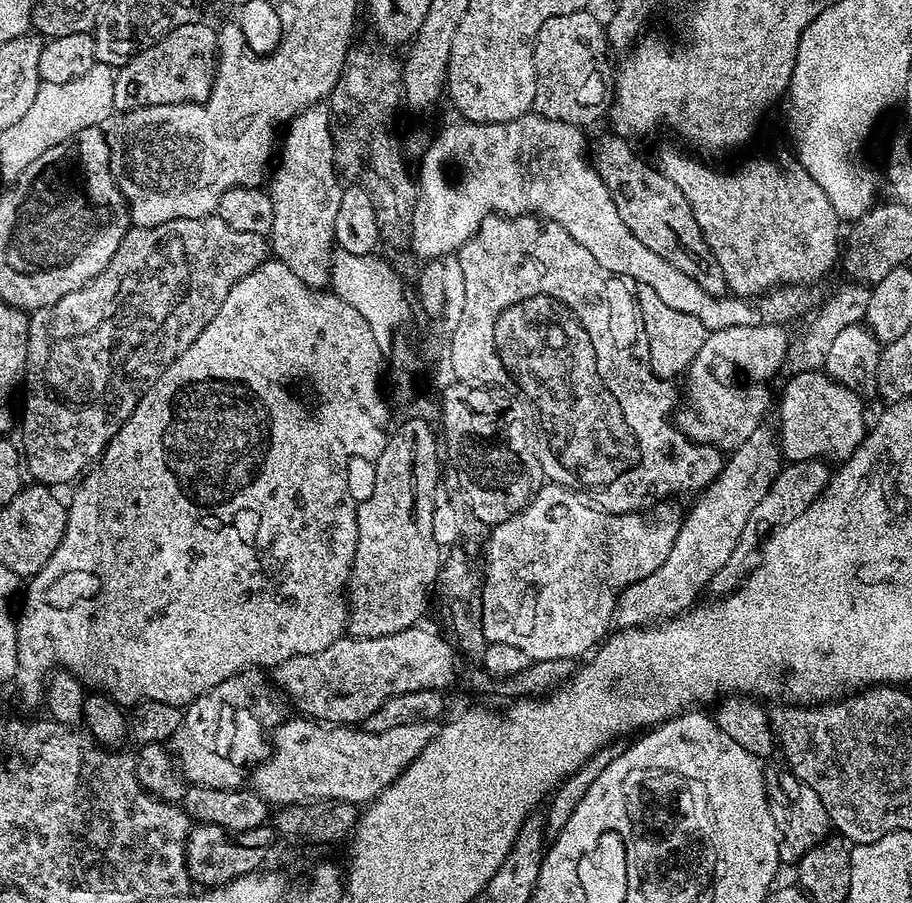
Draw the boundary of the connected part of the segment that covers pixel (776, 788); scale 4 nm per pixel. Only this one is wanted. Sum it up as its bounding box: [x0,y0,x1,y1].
[763,767,830,865]

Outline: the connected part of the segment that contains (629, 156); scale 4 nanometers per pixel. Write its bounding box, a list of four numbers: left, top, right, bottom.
[590,134,728,297]

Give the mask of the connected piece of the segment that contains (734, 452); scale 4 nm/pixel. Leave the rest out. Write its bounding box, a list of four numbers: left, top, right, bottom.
[614,427,782,629]

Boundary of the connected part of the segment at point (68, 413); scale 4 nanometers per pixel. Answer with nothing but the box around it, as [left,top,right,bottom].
[22,214,270,486]

